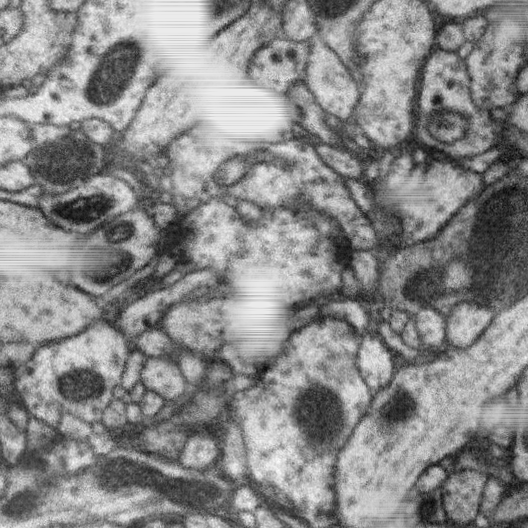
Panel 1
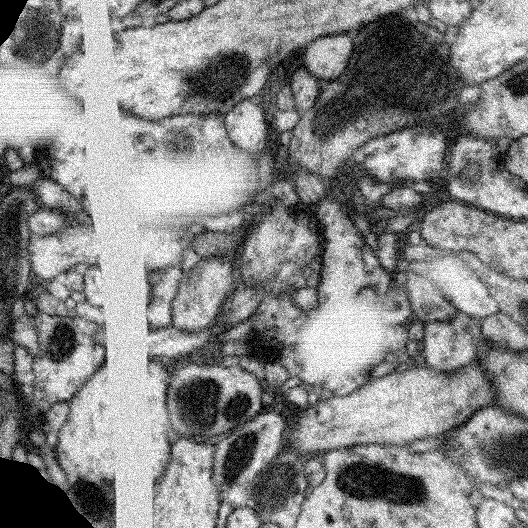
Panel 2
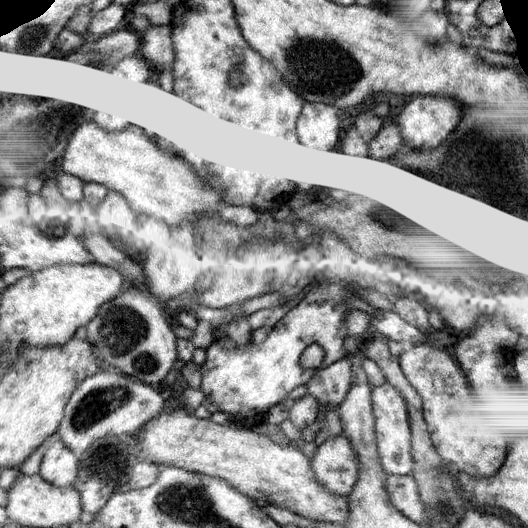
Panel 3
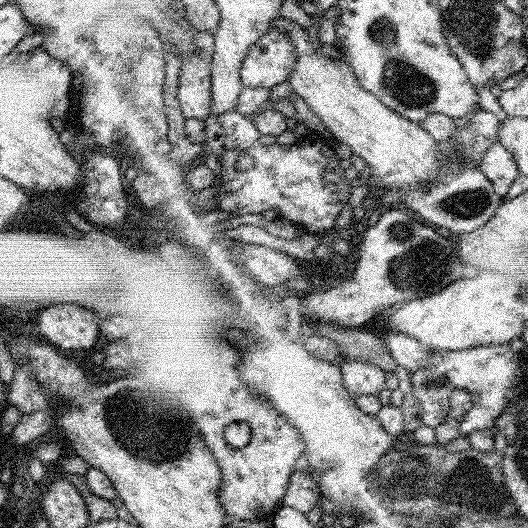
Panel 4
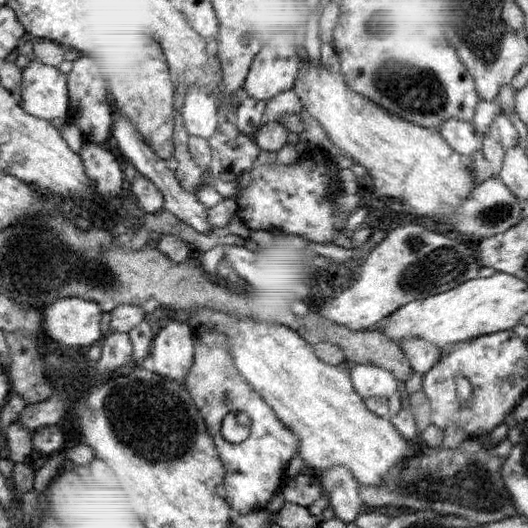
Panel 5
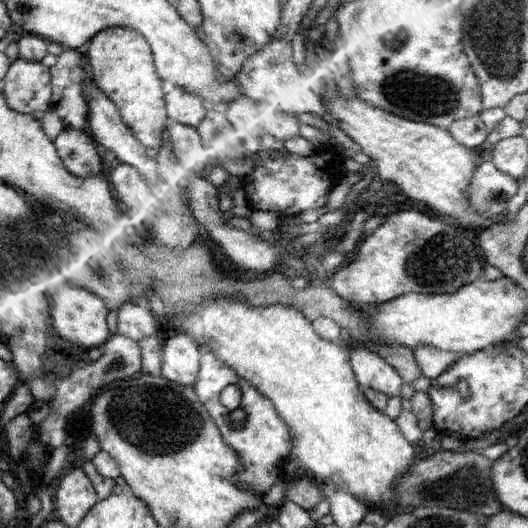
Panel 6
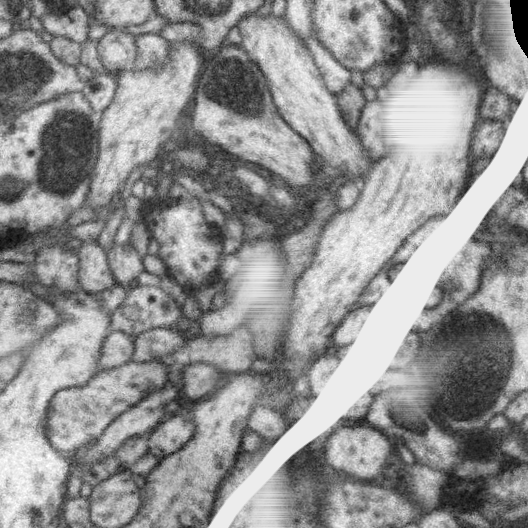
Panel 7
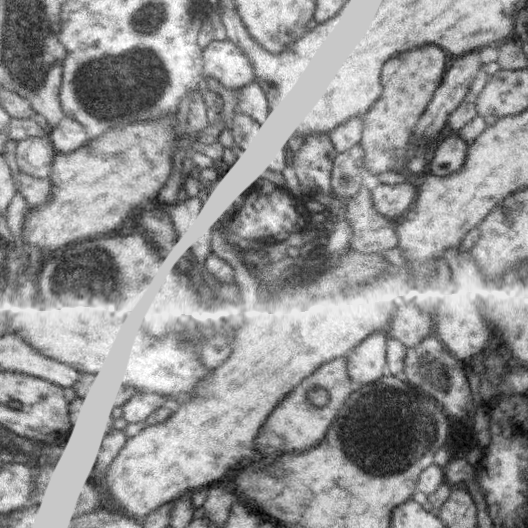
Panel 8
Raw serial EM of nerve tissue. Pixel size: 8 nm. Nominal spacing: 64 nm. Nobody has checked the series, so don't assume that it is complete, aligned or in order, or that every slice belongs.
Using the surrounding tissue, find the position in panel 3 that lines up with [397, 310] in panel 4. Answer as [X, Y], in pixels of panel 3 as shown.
[123, 284]

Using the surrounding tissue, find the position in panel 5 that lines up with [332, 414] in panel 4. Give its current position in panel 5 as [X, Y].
[344, 416]

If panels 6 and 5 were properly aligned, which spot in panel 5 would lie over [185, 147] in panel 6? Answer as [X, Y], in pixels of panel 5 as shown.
[198, 162]

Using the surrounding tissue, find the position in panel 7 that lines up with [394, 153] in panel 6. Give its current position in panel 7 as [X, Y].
[129, 154]

